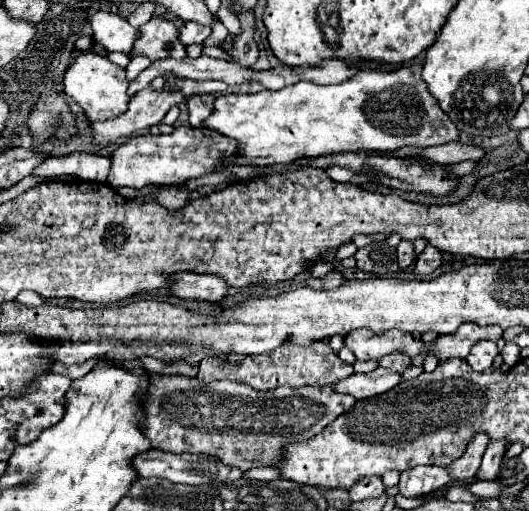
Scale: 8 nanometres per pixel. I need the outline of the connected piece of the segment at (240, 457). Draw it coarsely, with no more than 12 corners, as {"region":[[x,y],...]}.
{"region":[[151,374],[151,448],[249,470],[353,404],[331,386],[263,392]]}

